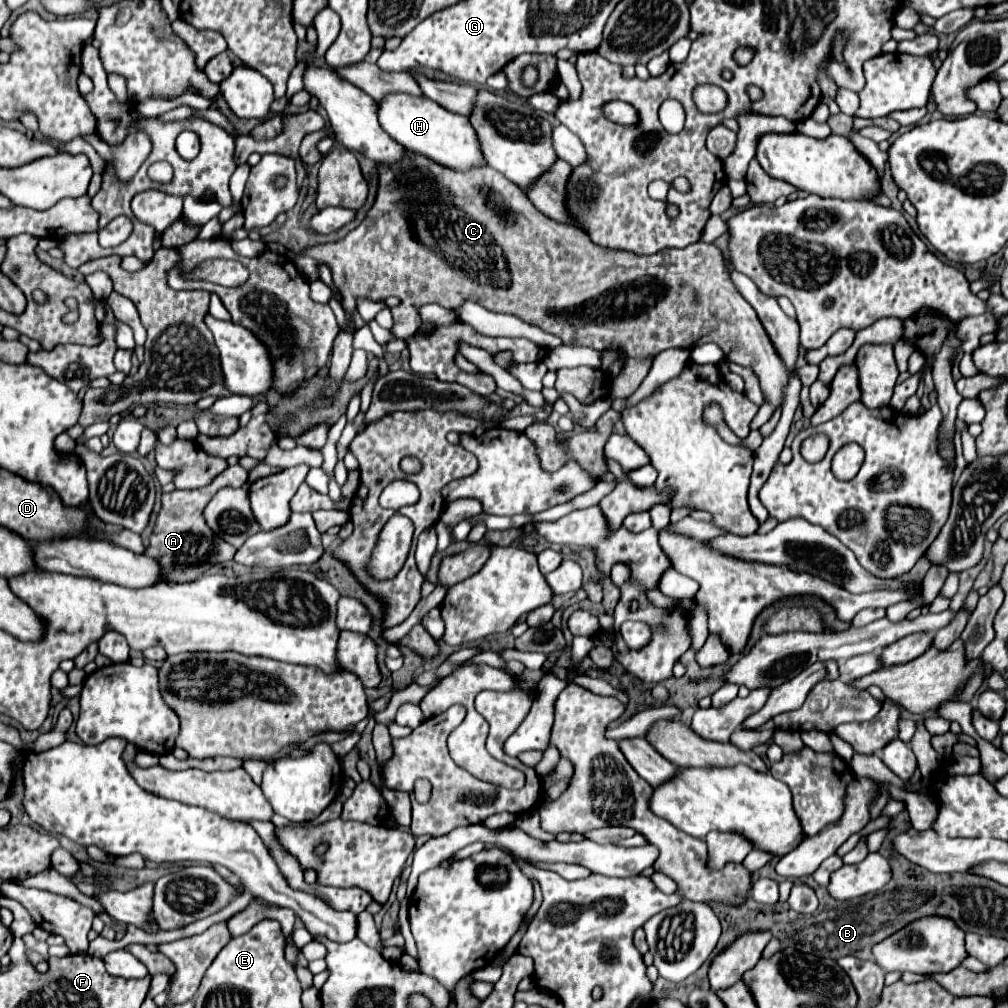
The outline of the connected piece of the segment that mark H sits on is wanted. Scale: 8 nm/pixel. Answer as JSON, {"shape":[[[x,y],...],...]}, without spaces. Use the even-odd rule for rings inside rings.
{"shape":[[[389,93],[381,101],[377,101],[377,117],[381,127],[389,133],[391,139],[455,171],[467,171],[473,165],[485,163],[469,119],[465,115],[457,115],[443,109],[439,103],[433,103],[427,97]]]}

